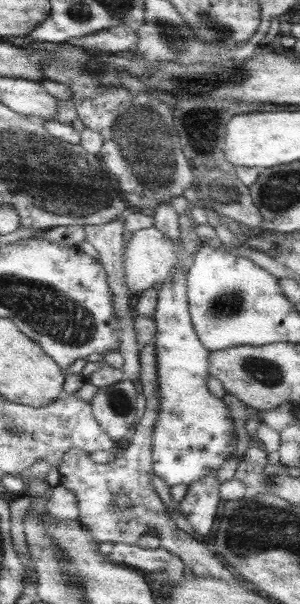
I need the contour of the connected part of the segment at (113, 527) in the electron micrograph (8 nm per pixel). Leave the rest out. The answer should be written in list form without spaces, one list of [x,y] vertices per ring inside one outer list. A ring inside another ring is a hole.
[[[152,340],[143,345],[138,352],[140,361],[140,376],[138,382],[142,387],[145,399],[145,410],[142,417],[129,434],[129,443],[122,451],[120,457],[110,462],[98,464],[94,462],[92,455],[84,450],[70,448],[62,454],[58,462],[57,471],[59,473],[57,485],[64,487],[76,497],[77,519],[75,520],[82,528],[89,539],[96,544],[125,544],[134,545],[142,539],[147,532],[155,532],[159,540],[160,547],[174,555],[186,568],[196,577],[212,577],[220,581],[228,582],[230,585],[236,584],[236,577],[222,567],[222,561],[215,553],[210,553],[204,545],[181,531],[170,520],[165,505],[157,497],[157,494],[150,484],[152,479],[152,428],[158,412],[158,389],[156,389],[156,361],[154,361],[156,347]],[[124,495],[130,502],[130,507],[125,511],[115,511],[115,498]]]

